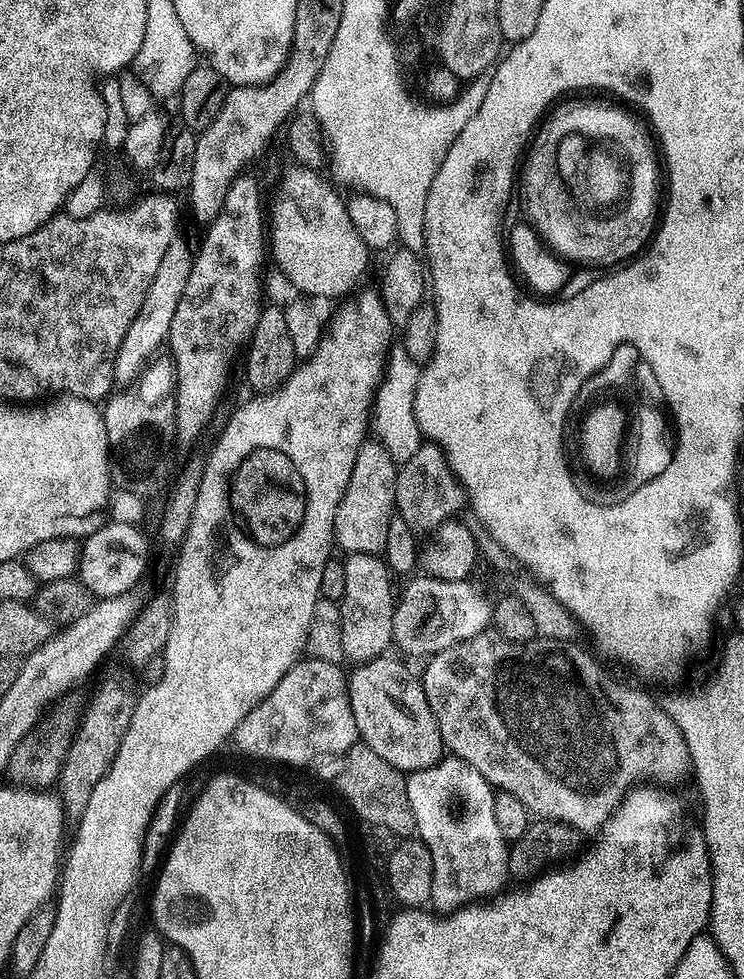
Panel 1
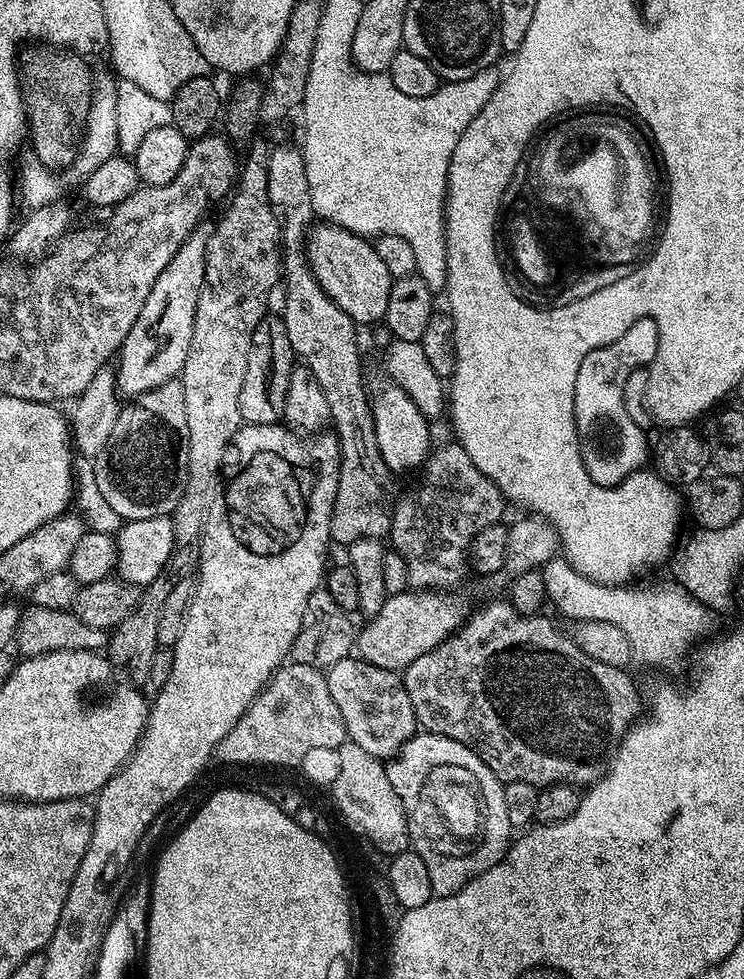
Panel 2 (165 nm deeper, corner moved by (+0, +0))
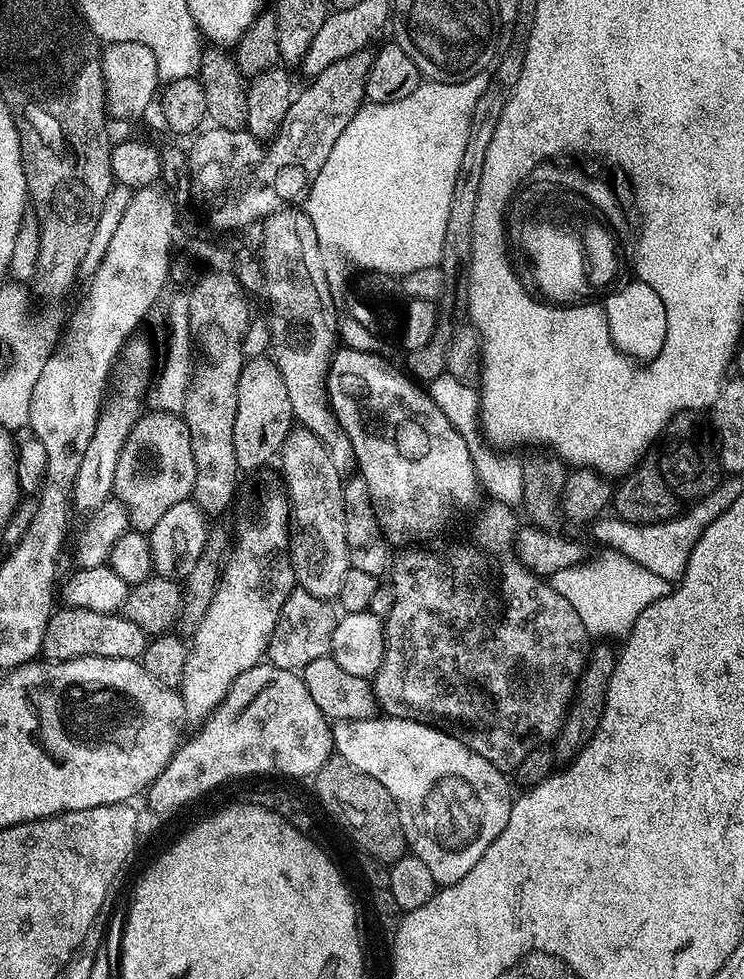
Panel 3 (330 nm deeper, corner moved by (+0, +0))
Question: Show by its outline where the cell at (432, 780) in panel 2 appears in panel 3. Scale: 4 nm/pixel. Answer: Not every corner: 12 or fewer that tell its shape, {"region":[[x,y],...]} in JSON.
{"region":[[377,714],[335,755],[400,803],[457,884],[510,818],[509,777],[458,738]]}

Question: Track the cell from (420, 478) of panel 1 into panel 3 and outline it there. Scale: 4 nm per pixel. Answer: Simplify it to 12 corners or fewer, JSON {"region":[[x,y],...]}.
{"region":[[517,509],[404,546],[379,711],[515,773],[590,637]]}

